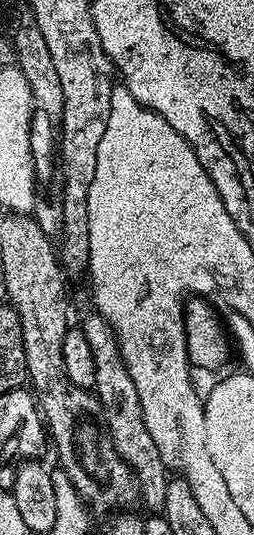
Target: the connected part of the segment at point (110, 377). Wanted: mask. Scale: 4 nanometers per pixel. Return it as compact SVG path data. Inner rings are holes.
M89 311L81 321L78 321L78 328L84 332L86 340L90 342L93 350L94 392L97 399L100 400L102 420L108 427L114 447L136 476L136 486L140 489L142 505L145 505L148 511L163 510L170 473L164 464L162 455L158 455L158 447L154 443L154 438L150 436L150 431L146 431L146 423L142 419L142 403L138 399L138 391L134 391L134 379L130 379L130 371L122 359L118 339L108 320L95 311Z

